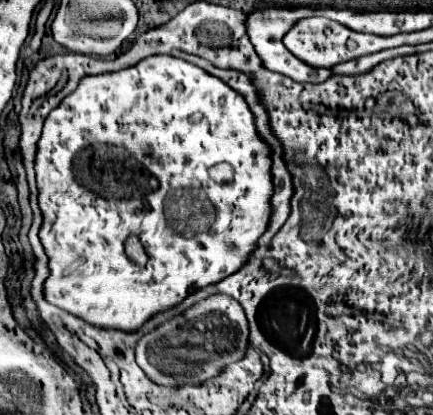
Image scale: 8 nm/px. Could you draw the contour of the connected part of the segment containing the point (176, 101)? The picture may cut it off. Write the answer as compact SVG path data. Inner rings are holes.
M153 55L143 59L135 67L129 67L117 73L105 73L105 75L81 79L75 93L71 93L61 103L61 107L53 109L49 117L45 119L43 135L39 139L35 169L37 169L37 185L39 185L39 207L45 217L41 227L41 243L49 255L49 265L51 265L51 277L45 283L45 299L69 311L71 315L79 315L81 319L87 319L89 323L99 323L99 327L135 331L135 327L141 327L151 315L173 307L197 287L217 283L219 279L225 279L227 275L239 271L239 267L247 261L247 255L255 249L259 235L263 235L269 213L271 213L271 205L269 205L271 149L259 139L253 125L253 115L245 99L237 91L231 91L231 87L225 85L221 79L215 79L207 71L171 55ZM221 161L231 163L235 169L235 177L231 183L221 185L209 177L213 165ZM129 235L137 235L141 243L145 245L149 255L147 265L141 267L125 255L123 245Z

